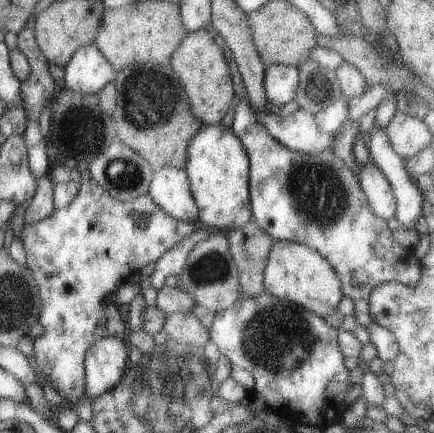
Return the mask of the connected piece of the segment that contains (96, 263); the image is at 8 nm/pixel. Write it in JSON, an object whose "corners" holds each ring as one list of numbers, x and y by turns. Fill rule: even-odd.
{"corners":[[92,178,81,181,79,193,70,204,54,208,52,214,40,219,40,222,24,224,19,238,26,253,26,266,38,285,42,301,38,323,44,327,43,334,33,338,34,356,42,374,50,378,56,391,68,405,86,396,84,360,92,344,99,338,118,337,123,341,126,338,126,324,122,322,118,305,111,301,116,286,129,282,128,278,146,264,158,262,168,250,199,226,198,222,191,223,168,216,154,204,148,193,130,203,120,202],[138,214,144,214,148,218,144,226,140,226,138,222]]}

